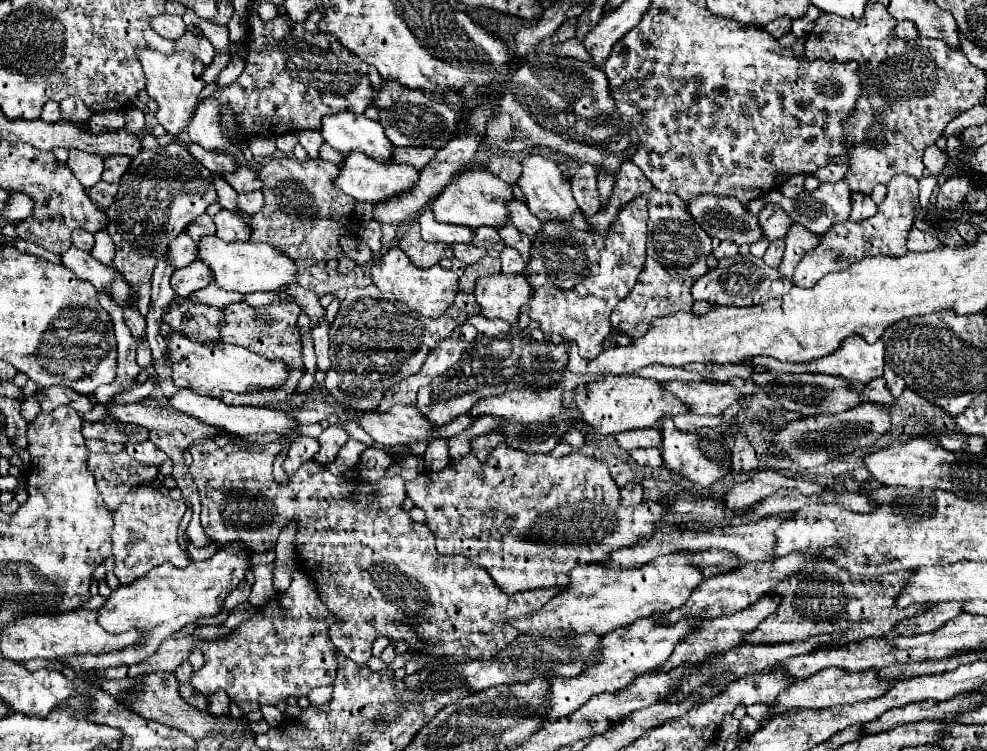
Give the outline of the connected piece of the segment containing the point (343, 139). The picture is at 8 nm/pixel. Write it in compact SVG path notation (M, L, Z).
M339 112L323 118L321 126L323 140L343 154L359 150L375 158L377 162L385 162L391 158L393 148L383 134L383 126L363 114Z

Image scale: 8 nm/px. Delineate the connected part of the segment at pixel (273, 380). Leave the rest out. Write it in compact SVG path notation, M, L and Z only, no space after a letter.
M171 332L167 340L167 364L171 366L171 378L177 388L195 388L207 396L221 396L221 392L231 390L237 394L255 392L261 388L277 388L287 378L287 368L281 360L267 360L255 352L225 344L225 342L195 342L183 334Z

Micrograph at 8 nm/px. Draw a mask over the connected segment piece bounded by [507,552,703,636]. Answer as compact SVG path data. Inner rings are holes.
M683 552L661 556L639 570L613 570L605 564L585 564L571 570L571 584L567 590L549 600L541 610L507 622L511 622L519 632L567 628L579 634L593 630L603 636L619 626L629 626L637 618L667 614L673 608L683 606L699 582L703 582L703 574L699 574L695 566L687 566Z

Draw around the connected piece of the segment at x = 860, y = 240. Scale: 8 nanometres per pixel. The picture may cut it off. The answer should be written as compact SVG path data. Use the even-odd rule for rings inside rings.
M899 174L895 178L891 178L891 182L887 184L887 196L885 200L879 204L879 212L873 218L867 218L863 222L841 222L831 226L825 234L821 234L821 242L817 244L817 248L805 252L805 256L799 260L797 268L795 268L795 276L793 276L793 284L799 288L811 288L815 286L815 282L819 282L819 278L823 278L823 274L829 272L839 272L839 270L847 270L847 266L867 258L867 256L903 256L907 254L907 234L913 226L913 206L919 206L917 200L919 192L917 192L917 180L907 176L907 174Z

